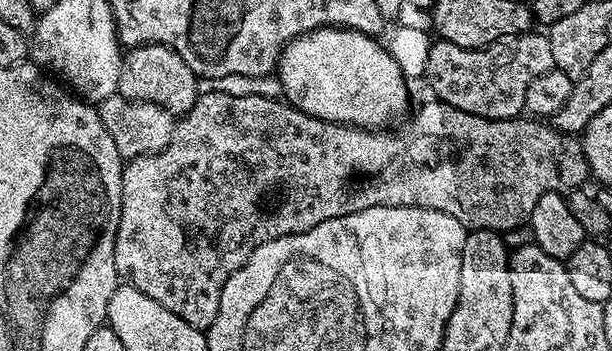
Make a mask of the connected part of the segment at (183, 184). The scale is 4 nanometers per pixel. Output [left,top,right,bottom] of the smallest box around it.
[115,92,589,332]

